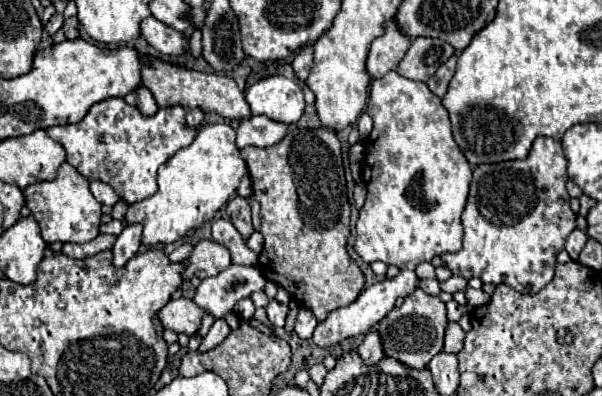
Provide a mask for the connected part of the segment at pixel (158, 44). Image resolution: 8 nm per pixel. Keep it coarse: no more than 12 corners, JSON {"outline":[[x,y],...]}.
{"outline":[[141,21],[139,33],[159,53],[175,57],[189,49],[189,39],[161,25]]}

